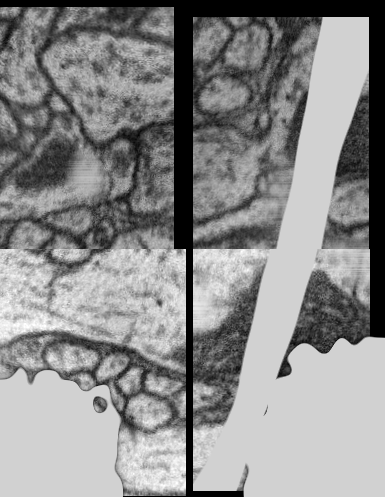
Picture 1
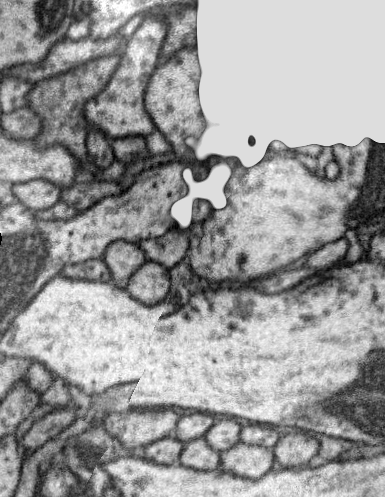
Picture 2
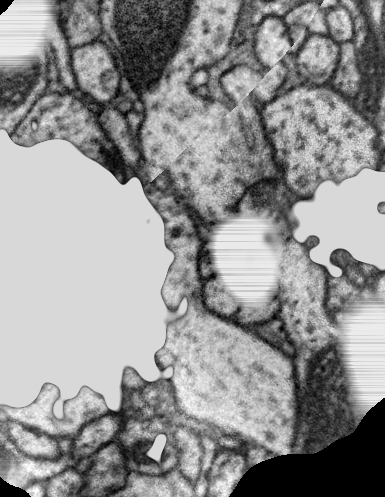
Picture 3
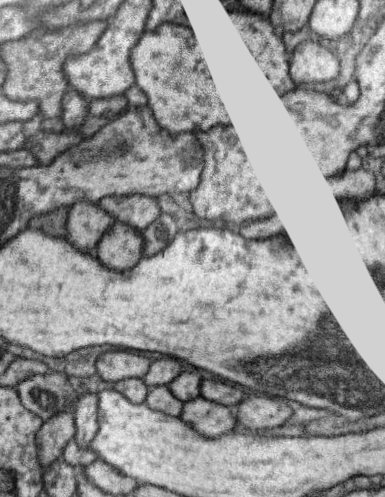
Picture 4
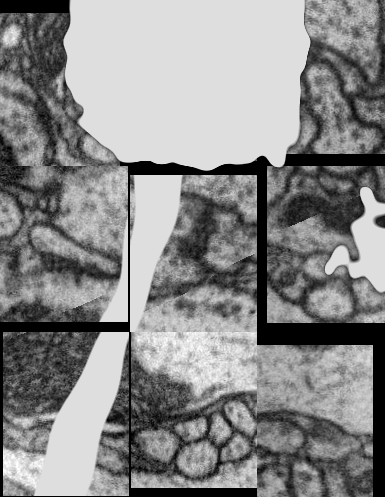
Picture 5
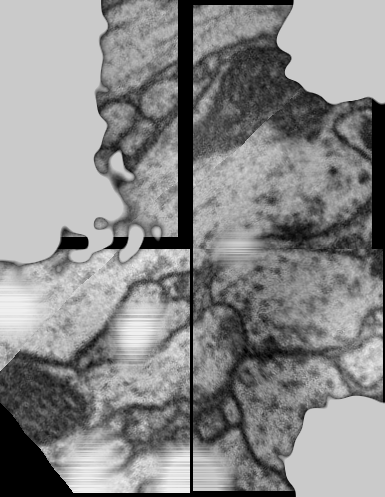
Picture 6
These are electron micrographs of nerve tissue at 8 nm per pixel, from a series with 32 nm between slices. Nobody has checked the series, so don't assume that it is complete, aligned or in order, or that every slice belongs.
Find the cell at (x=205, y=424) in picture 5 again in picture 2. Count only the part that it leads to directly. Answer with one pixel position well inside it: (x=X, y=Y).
(x=253, y=435)

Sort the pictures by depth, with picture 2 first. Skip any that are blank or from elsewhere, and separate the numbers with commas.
2, 6, 3, 4, 1, 5

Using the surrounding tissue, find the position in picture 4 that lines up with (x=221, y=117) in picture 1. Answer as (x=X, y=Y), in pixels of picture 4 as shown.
(x=310, y=86)

